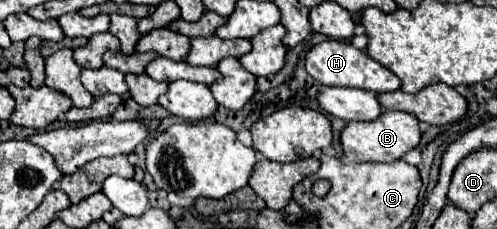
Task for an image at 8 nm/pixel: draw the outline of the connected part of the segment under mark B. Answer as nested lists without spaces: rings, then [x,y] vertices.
[[[383,111],[375,121],[351,121],[341,129],[341,147],[345,161],[359,163],[359,161],[397,161],[409,149],[417,147],[421,139],[419,121],[415,115],[403,111]]]

